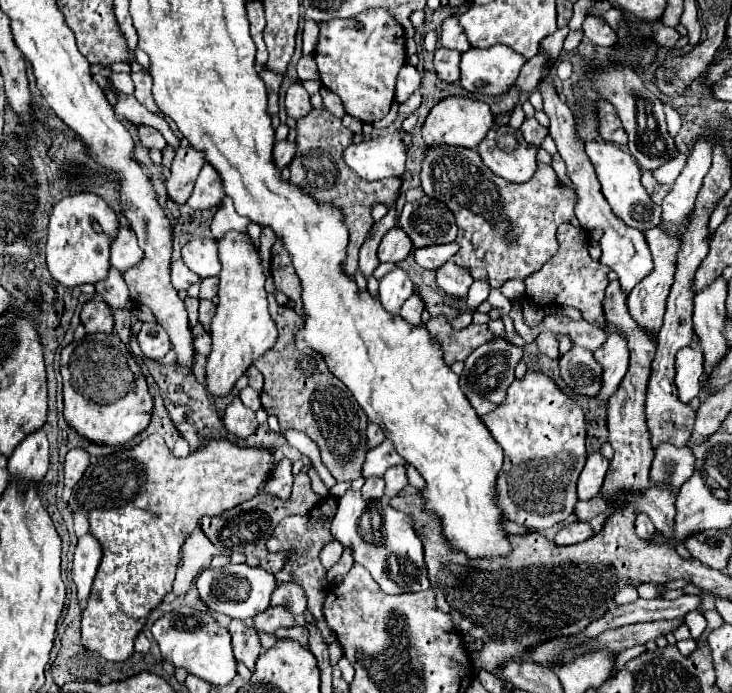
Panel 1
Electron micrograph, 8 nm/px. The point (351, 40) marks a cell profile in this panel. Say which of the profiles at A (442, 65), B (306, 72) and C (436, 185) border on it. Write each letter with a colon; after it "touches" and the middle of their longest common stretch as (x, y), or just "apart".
A: apart
B: touches (317, 67)
C: apart

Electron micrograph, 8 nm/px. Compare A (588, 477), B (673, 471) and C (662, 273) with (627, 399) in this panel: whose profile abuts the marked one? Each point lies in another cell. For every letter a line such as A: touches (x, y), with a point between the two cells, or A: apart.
A: touches (605, 475)
B: touches (650, 467)
C: touches (635, 321)

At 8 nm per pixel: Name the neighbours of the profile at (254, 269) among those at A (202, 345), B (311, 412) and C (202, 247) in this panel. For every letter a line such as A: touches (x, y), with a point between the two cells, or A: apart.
A: touches (210, 343)
B: touches (276, 327)
C: touches (218, 257)

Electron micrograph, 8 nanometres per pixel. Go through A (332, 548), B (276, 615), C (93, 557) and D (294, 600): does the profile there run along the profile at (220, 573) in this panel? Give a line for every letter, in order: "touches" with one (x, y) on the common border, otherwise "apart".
A: apart
B: touches (261, 612)
C: apart
D: touches (272, 594)

